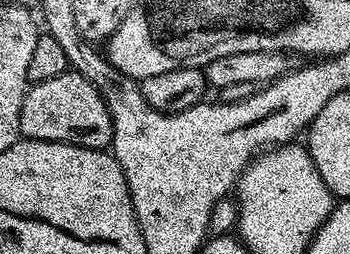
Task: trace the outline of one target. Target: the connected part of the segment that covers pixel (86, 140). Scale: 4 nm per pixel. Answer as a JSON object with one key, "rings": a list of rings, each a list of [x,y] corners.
{"rings":[[[68,69],[57,77],[49,77],[49,81],[28,86],[27,96],[21,105],[19,134],[29,139],[107,149],[113,137],[113,121],[103,94],[85,77]]]}

